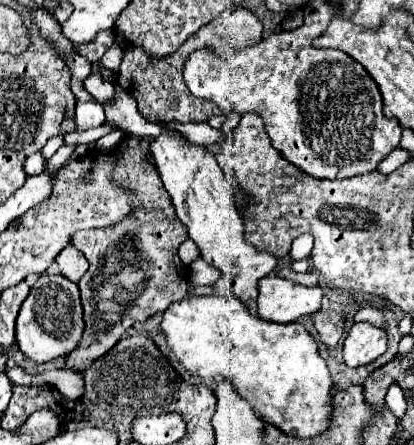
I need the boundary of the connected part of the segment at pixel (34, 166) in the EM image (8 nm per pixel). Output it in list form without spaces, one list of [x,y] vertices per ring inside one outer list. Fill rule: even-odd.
[[[37,152],[37,154],[31,154],[27,160],[25,160],[25,172],[27,172],[27,176],[33,176],[33,174],[41,174],[43,170],[45,170],[45,160],[43,160],[43,156],[41,156],[41,152]]]

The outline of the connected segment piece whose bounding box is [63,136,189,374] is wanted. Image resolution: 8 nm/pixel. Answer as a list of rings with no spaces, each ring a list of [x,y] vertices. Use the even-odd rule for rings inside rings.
[[[125,136],[117,146],[121,160],[117,162],[113,180],[135,192],[133,206],[137,212],[105,230],[81,230],[73,236],[73,246],[85,254],[89,270],[79,280],[85,330],[77,348],[65,358],[65,370],[83,374],[87,366],[107,354],[137,320],[145,322],[155,312],[163,312],[169,304],[189,294],[187,266],[177,256],[179,244],[189,236],[175,216],[175,208],[163,188],[157,168],[145,162],[149,144],[151,138],[147,136]]]

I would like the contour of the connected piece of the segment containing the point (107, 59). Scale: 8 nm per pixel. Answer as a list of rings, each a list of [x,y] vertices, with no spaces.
[[[111,46],[111,48],[103,54],[101,64],[117,72],[119,66],[121,66],[121,60],[123,60],[123,48],[121,48],[121,46]]]

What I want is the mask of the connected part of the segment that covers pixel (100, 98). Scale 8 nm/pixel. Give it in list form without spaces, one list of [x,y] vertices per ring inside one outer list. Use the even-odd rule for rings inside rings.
[[[91,74],[87,80],[85,80],[85,90],[101,104],[107,104],[115,98],[115,86],[113,82],[107,82],[103,80],[101,76],[97,74]]]

